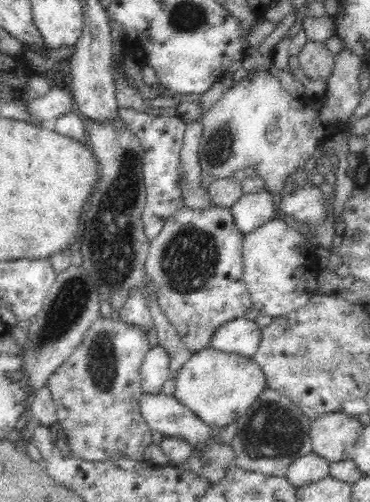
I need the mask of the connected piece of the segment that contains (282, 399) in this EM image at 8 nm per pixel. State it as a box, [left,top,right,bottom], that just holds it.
[230,387,313,476]

